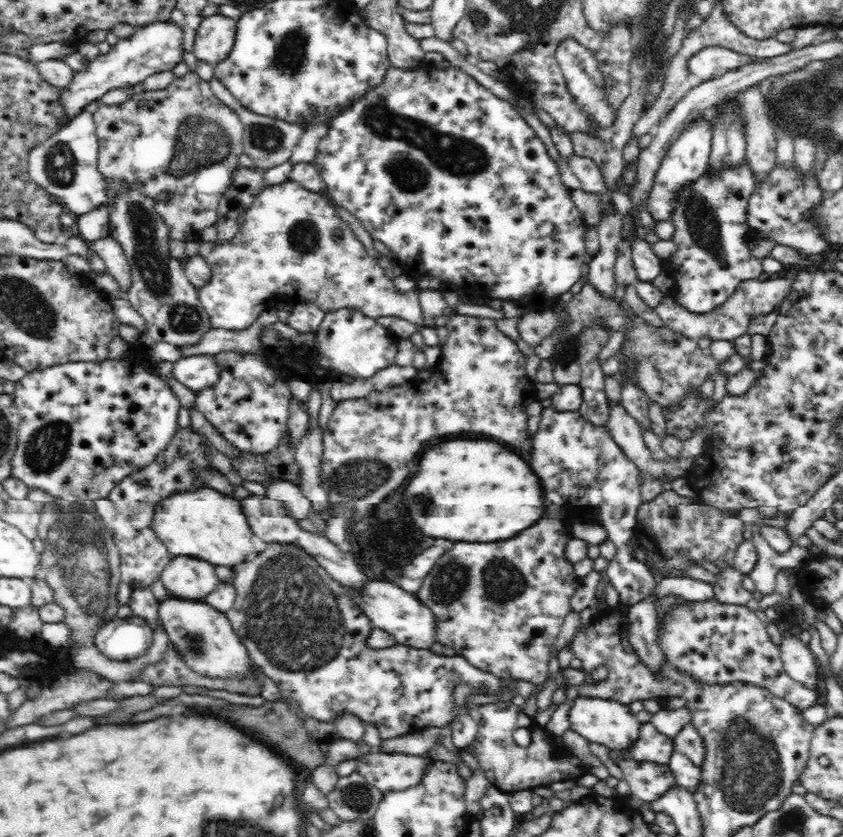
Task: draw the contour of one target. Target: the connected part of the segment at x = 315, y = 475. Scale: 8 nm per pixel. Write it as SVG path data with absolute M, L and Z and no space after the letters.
M318 422L295 442L295 459L303 471L303 484L300 490L312 503L312 509L325 509L327 496L320 483L320 463L323 455L324 430Z

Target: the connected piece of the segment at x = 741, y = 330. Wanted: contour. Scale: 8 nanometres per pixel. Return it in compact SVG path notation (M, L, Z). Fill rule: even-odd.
M792 279L746 280L742 282L726 302L706 314L690 312L682 306L673 295L663 295L659 305L655 308L663 324L690 340L699 341L702 338L712 340L734 341L736 338L748 333L749 324L756 317L770 314L786 300L792 292Z

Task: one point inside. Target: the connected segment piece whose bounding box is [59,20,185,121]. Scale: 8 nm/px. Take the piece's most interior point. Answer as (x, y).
(158, 47)

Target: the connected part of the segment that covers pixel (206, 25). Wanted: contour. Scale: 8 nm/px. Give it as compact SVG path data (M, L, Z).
M227 16L203 17L195 35L195 56L212 66L224 62L234 46L236 28L237 21Z

